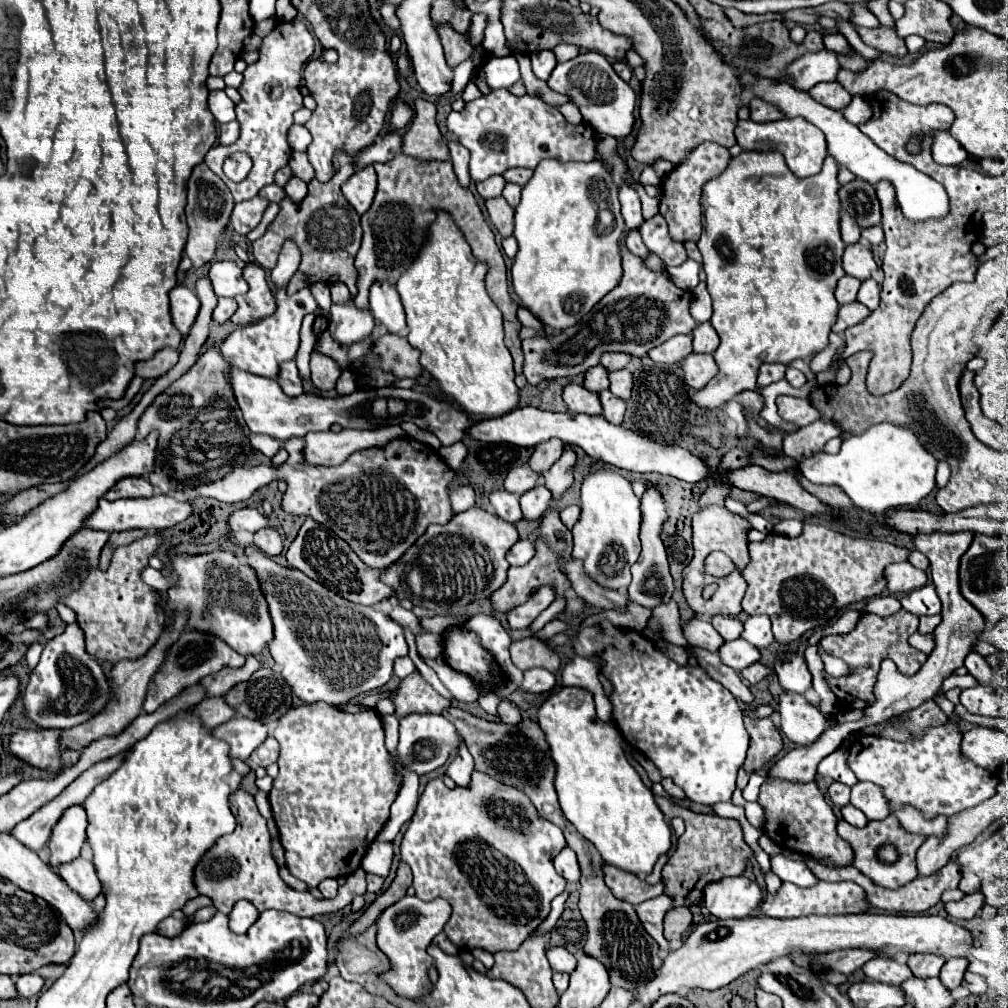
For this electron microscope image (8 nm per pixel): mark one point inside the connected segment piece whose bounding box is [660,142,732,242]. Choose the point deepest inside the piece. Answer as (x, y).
(680, 204)

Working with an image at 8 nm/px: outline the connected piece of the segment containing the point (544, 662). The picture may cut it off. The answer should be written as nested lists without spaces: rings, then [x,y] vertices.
[[[540,638],[514,640],[510,646],[510,658],[512,658],[512,664],[522,672],[536,666],[546,668],[552,674],[560,670],[558,654],[552,648],[548,648]]]

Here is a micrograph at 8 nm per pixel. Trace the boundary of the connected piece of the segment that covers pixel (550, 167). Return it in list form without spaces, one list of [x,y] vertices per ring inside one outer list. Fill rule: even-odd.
[[[544,158],[536,166],[530,182],[522,188],[522,200],[516,206],[514,220],[516,220],[514,238],[518,240],[520,250],[512,264],[512,284],[522,304],[546,326],[552,326],[554,330],[564,330],[580,322],[612,288],[616,288],[616,284],[620,284],[622,264],[618,244],[626,226],[620,214],[618,186],[612,182],[612,174],[602,160],[592,162],[570,160],[568,164],[562,164],[560,160]],[[600,196],[608,196],[610,212],[614,214],[614,228],[608,234],[596,232]]]

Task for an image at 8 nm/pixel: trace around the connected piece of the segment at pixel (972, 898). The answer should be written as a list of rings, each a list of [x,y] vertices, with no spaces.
[[[978,892],[978,894],[968,894],[968,896],[964,896],[964,898],[958,900],[958,902],[948,902],[948,904],[944,904],[948,916],[952,916],[952,918],[962,918],[962,920],[974,918],[982,906],[984,906],[984,896],[982,896],[980,892]]]

